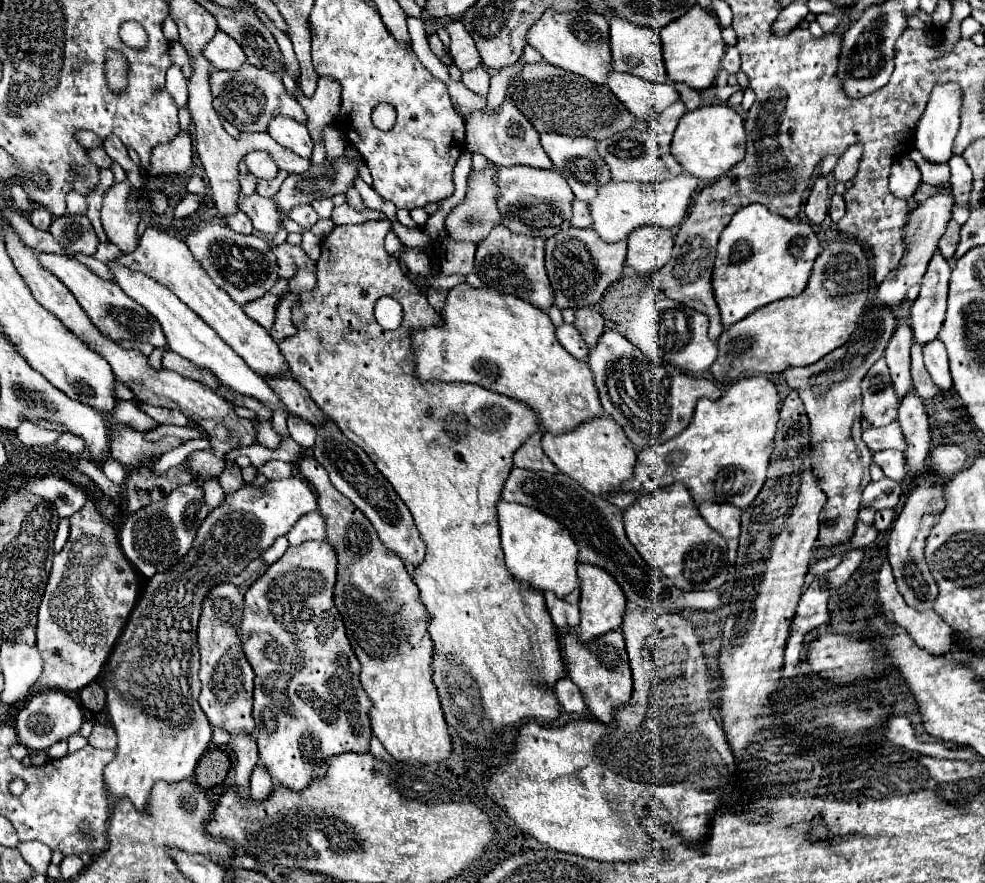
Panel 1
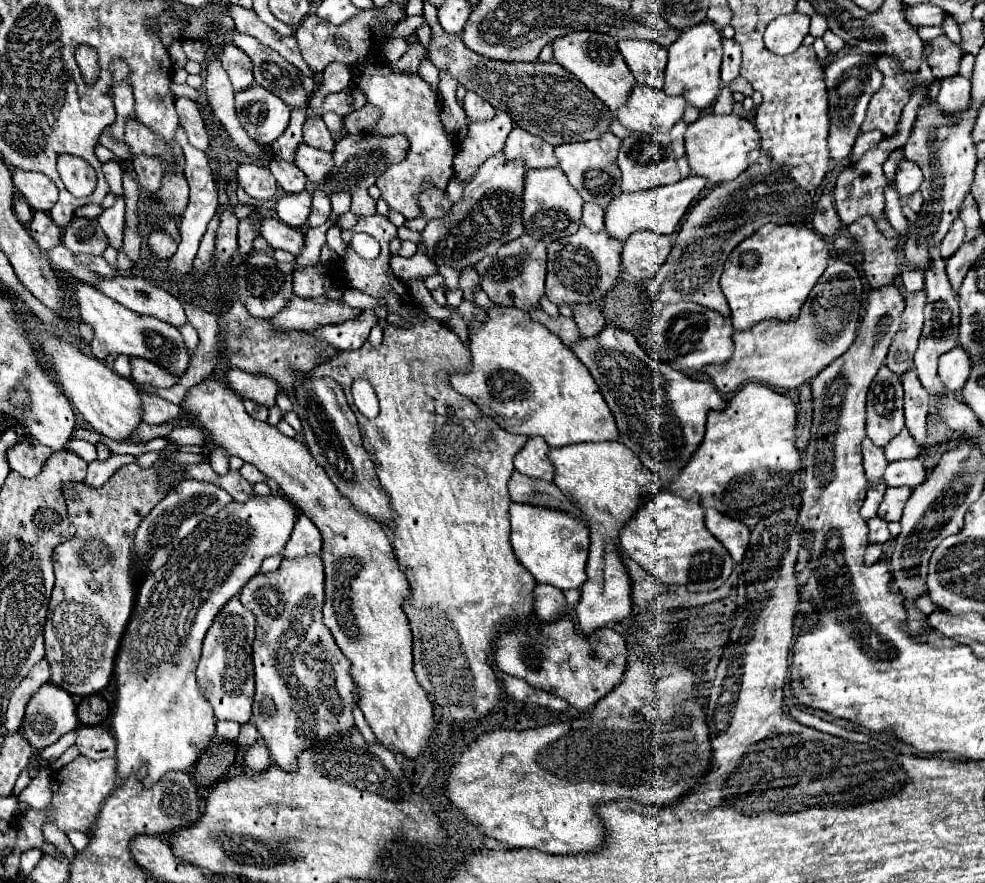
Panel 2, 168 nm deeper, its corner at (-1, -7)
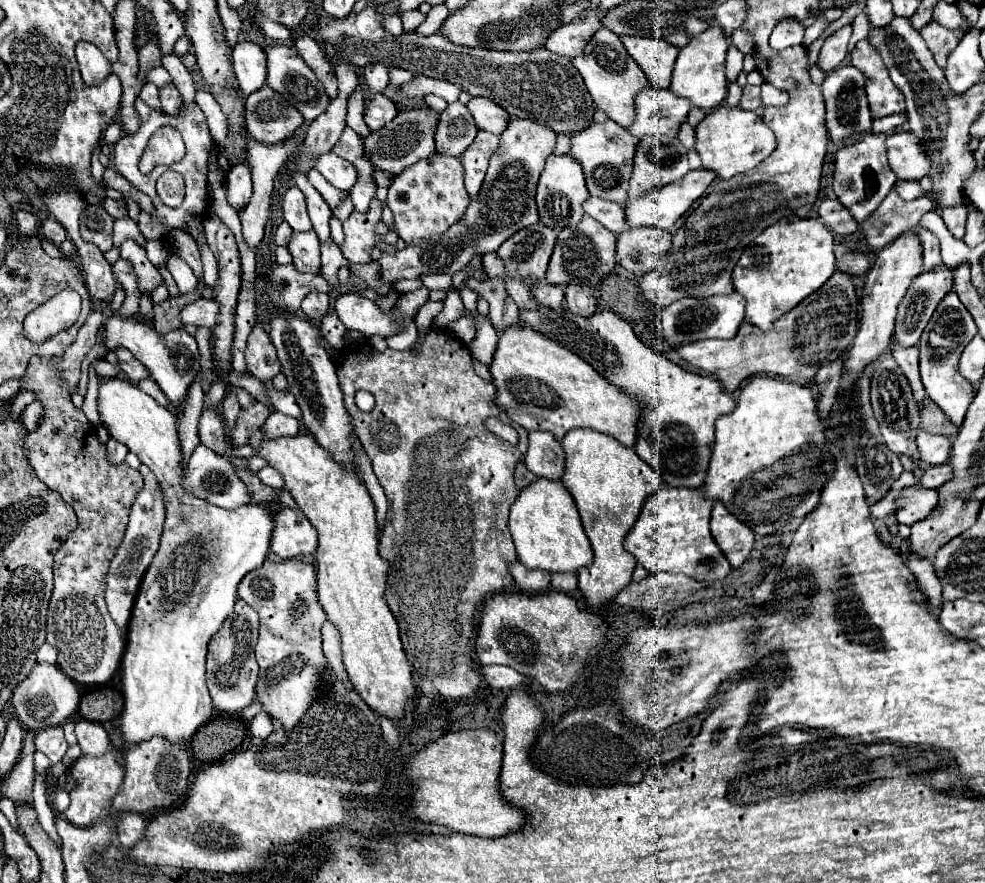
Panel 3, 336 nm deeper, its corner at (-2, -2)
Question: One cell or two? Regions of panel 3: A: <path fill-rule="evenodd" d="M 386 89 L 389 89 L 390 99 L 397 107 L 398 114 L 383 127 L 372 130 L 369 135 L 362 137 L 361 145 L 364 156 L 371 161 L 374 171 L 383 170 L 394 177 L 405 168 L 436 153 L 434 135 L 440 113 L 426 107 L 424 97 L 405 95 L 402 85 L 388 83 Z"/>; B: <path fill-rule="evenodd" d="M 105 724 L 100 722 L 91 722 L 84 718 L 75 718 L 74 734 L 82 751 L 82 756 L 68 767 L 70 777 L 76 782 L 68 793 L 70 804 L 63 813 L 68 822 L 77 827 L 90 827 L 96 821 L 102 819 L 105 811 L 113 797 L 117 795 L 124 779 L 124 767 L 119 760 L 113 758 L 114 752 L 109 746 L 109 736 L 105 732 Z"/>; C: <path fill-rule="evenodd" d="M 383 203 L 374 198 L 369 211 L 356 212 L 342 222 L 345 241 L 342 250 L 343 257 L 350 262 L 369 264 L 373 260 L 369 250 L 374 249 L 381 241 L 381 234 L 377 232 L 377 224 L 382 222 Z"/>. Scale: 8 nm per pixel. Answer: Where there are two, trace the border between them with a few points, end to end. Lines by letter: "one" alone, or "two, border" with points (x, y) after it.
A: two, border (425, 108), (407, 109), (404, 112), (398, 113)
B: two, border (111, 750), (101, 755), (82, 754)
C: one

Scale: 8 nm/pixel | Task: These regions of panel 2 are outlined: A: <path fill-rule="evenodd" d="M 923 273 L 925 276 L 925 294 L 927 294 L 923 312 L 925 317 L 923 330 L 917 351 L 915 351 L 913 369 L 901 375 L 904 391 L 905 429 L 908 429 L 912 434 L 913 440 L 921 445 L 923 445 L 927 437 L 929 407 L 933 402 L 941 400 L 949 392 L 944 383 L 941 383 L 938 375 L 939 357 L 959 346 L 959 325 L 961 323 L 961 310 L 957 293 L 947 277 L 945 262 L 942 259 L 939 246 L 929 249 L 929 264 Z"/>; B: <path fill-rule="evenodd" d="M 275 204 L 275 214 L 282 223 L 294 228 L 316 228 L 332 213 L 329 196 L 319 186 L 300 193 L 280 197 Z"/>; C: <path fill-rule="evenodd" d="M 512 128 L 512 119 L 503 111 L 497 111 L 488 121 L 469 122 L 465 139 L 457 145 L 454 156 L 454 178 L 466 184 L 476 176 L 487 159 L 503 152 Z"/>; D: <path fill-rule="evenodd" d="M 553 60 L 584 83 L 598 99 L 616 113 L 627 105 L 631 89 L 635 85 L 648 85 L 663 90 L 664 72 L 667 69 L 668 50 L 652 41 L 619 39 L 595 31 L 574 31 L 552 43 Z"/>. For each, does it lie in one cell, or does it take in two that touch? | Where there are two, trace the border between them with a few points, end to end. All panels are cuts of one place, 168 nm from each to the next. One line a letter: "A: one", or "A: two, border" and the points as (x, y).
A: two, border (914, 367), (917, 379), (932, 402)
B: two, border (310, 189), (311, 207), (306, 227)
C: one
D: two, border (617, 40), (617, 49), (637, 84)

